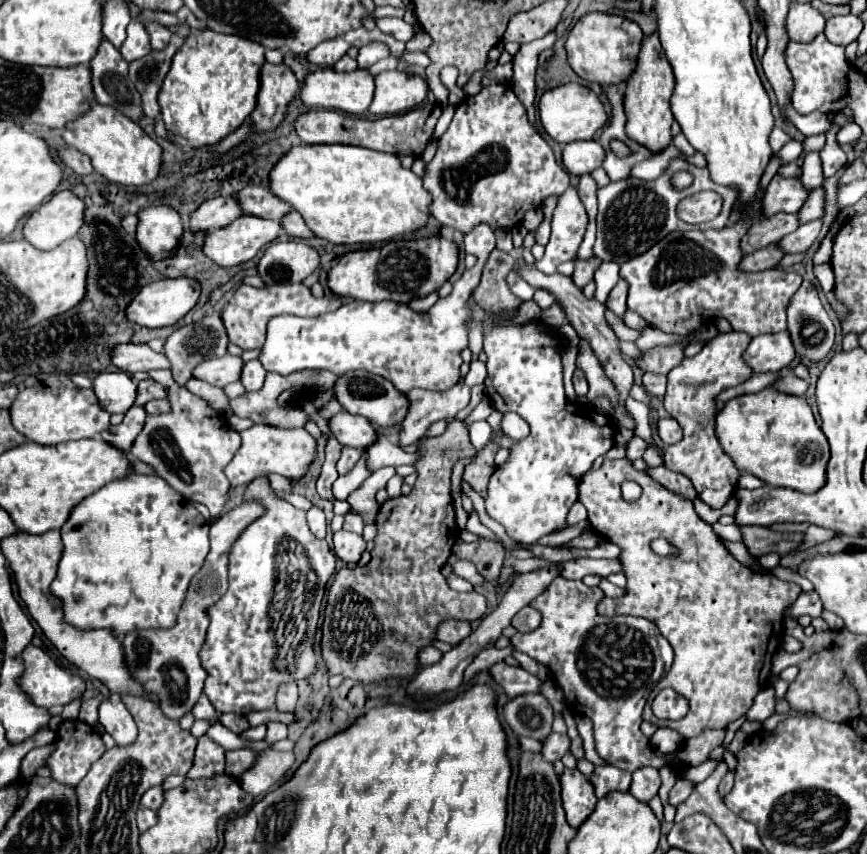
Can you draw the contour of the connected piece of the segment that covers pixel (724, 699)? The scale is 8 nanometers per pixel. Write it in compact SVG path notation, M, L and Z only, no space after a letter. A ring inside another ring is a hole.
M628 458L622 460L604 460L600 468L588 472L580 480L580 496L578 500L588 510L588 520L592 528L622 548L620 560L624 564L626 574L626 594L622 598L602 598L598 604L598 612L604 616L618 614L638 614L646 620L652 620L660 634L670 642L674 650L674 662L668 674L651 690L650 699L644 708L644 720L656 726L668 726L678 730L684 738L698 736L704 728L726 728L730 722L738 720L752 706L754 696L768 684L770 676L770 660L782 642L782 612L790 606L798 594L800 586L792 582L782 582L776 576L754 574L746 566L742 566L716 536L712 526L704 522L696 512L694 504L684 496L668 490L660 482L656 482L648 472L632 468ZM624 480L640 482L642 496L638 502L628 504L622 500L620 484ZM652 538L666 538L678 550L672 556L658 556L650 550ZM662 688L674 688L690 702L690 712L682 720L658 720L650 710L651 698L654 698Z

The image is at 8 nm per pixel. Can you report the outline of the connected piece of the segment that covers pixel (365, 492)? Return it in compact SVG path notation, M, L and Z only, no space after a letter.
M392 466L380 468L380 470L376 470L356 492L352 492L352 494L348 496L350 506L362 516L362 520L364 520L366 524L374 524L376 514L378 514L378 508L380 508L380 504L376 502L374 496L376 496L376 492L378 492L380 488L386 486L386 482L388 482L394 474L396 474L396 468L392 468Z

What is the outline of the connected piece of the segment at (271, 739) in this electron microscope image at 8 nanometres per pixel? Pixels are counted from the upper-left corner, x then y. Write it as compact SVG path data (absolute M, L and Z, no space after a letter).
M270 722L268 724L268 734L266 734L266 742L268 744L274 744L274 742L278 742L278 740L284 740L288 736L288 728L286 728L286 724L280 724L280 722Z

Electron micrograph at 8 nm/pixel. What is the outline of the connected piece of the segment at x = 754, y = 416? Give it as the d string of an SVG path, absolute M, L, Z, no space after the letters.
M764 388L756 394L746 394L726 402L726 406L716 416L716 436L724 448L724 452L734 460L740 472L748 472L758 476L770 486L792 488L804 494L814 494L826 484L826 468L830 460L830 446L820 430L808 402L802 396L782 394L774 388Z

